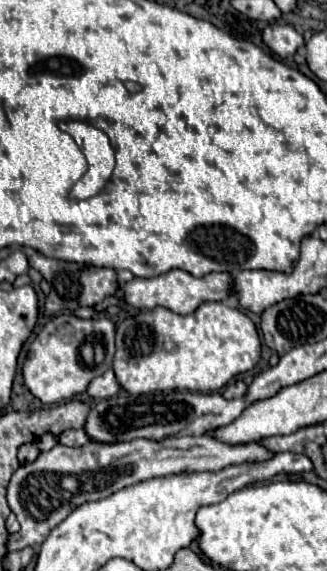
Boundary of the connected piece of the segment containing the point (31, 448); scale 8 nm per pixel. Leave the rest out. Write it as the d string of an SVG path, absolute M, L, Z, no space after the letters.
M25 443L19 447L19 461L21 463L31 463L39 455L39 447L35 443Z

